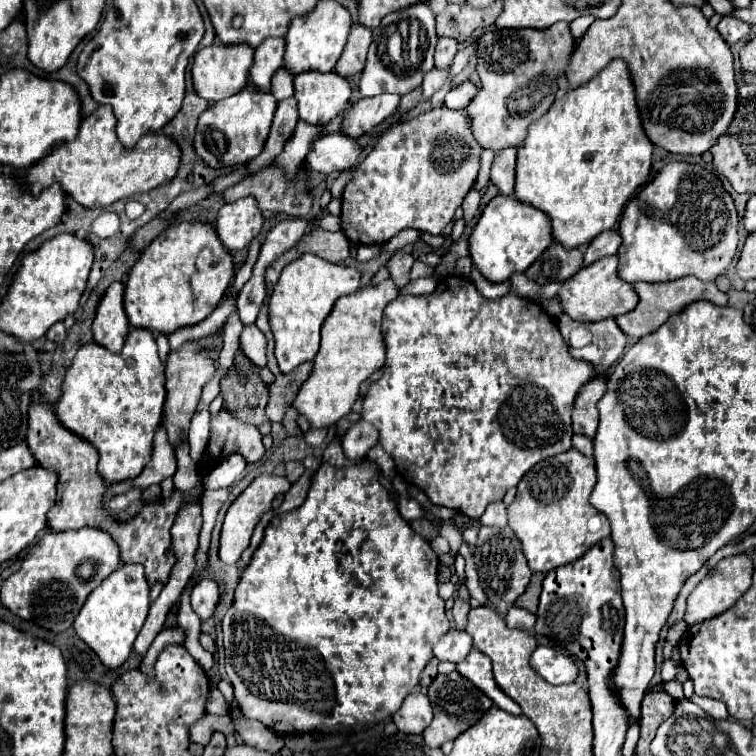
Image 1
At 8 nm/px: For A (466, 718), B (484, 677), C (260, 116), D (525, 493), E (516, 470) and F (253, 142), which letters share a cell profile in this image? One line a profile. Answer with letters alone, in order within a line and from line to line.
A
B
C F
D
E

